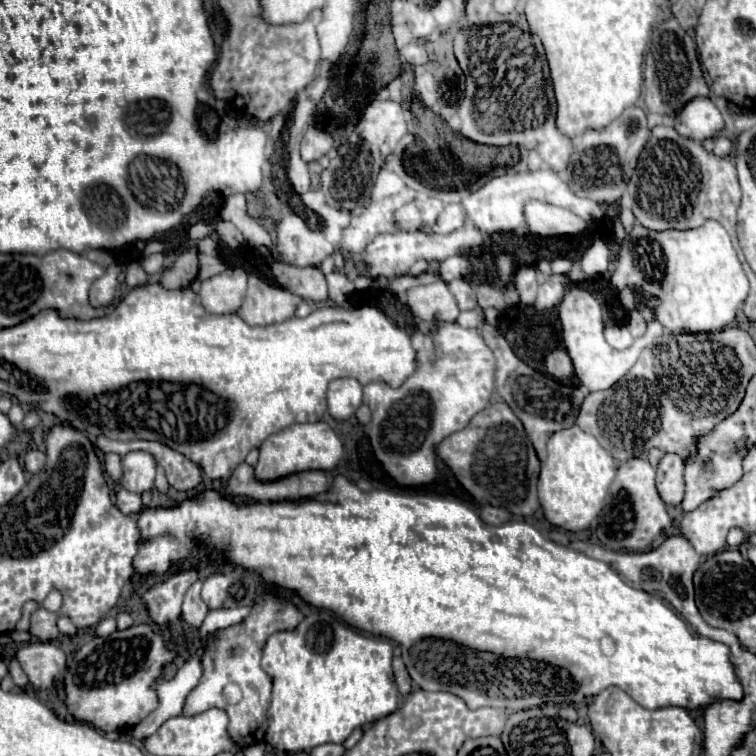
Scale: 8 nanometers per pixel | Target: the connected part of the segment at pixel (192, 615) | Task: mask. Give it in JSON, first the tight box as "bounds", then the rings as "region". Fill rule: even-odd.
{"bounds":[182,580,208,626],"region":[[[202,580],[194,582],[190,586],[190,590],[186,592],[186,598],[184,598],[184,604],[182,604],[182,618],[192,624],[192,626],[200,626],[208,614],[208,606],[206,602],[202,600],[200,596],[200,590],[202,590]]]}

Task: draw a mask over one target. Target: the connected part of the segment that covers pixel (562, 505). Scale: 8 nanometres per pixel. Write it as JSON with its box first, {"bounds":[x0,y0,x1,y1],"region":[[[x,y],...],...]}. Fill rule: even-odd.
{"bounds":[538,424,624,532],"region":[[[576,424],[554,432],[548,440],[548,458],[538,478],[538,496],[546,520],[568,532],[590,528],[600,515],[604,498],[622,462],[624,460],[612,458],[592,434],[580,430]]]}

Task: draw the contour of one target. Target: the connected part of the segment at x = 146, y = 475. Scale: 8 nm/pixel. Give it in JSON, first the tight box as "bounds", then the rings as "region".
{"bounds":[122,452,156,494],"region":[[[128,452],[122,458],[122,466],[124,466],[122,486],[126,490],[142,494],[154,488],[156,460],[150,452]]]}

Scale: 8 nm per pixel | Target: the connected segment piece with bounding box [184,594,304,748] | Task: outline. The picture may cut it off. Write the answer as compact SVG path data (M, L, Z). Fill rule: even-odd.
M262 594L256 598L246 620L224 630L216 630L204 648L204 672L198 686L188 694L184 702L184 716L194 716L208 708L222 708L230 718L228 730L232 732L232 740L236 740L236 744L244 748L256 742L264 742L266 710L270 704L272 684L266 672L260 668L262 650L270 634L278 630L292 630L296 628L296 624L300 624L302 618L304 614L294 606L292 600Z

